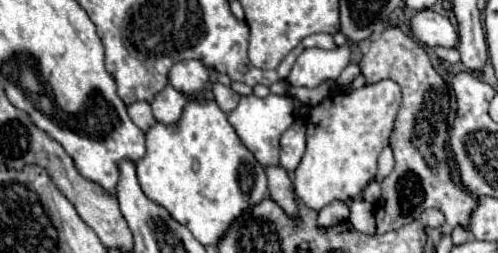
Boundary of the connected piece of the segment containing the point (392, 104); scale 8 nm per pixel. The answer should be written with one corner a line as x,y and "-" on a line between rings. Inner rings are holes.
391,79
339,91
317,103
305,119
307,151
295,169
295,195
315,211
321,211
331,199
349,201
361,195
363,187
375,179
377,157
389,145
399,103
401,89

